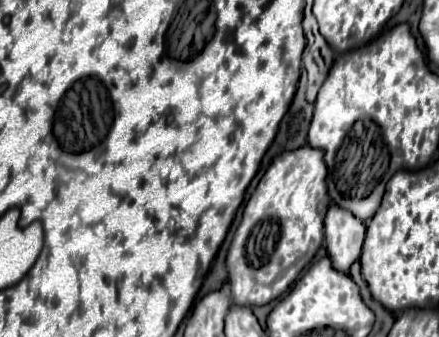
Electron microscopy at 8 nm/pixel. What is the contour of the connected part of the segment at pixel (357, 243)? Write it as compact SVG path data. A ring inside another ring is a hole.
M332 205L324 219L324 231L326 251L332 261L332 267L336 271L350 273L350 265L358 261L362 253L362 243L366 237L364 221L356 219L350 211Z

